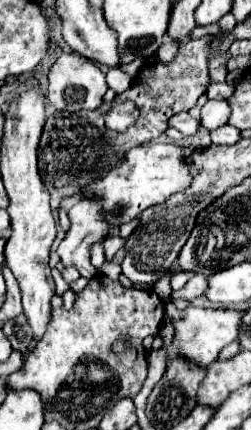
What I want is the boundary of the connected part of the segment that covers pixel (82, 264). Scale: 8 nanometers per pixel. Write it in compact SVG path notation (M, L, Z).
M82 198L80 202L76 202L70 208L68 216L72 222L70 232L60 242L56 252L62 258L64 266L74 266L84 278L94 278L96 268L90 264L88 250L108 234L110 226L106 226L106 222L98 218L98 202L94 202L92 198Z

